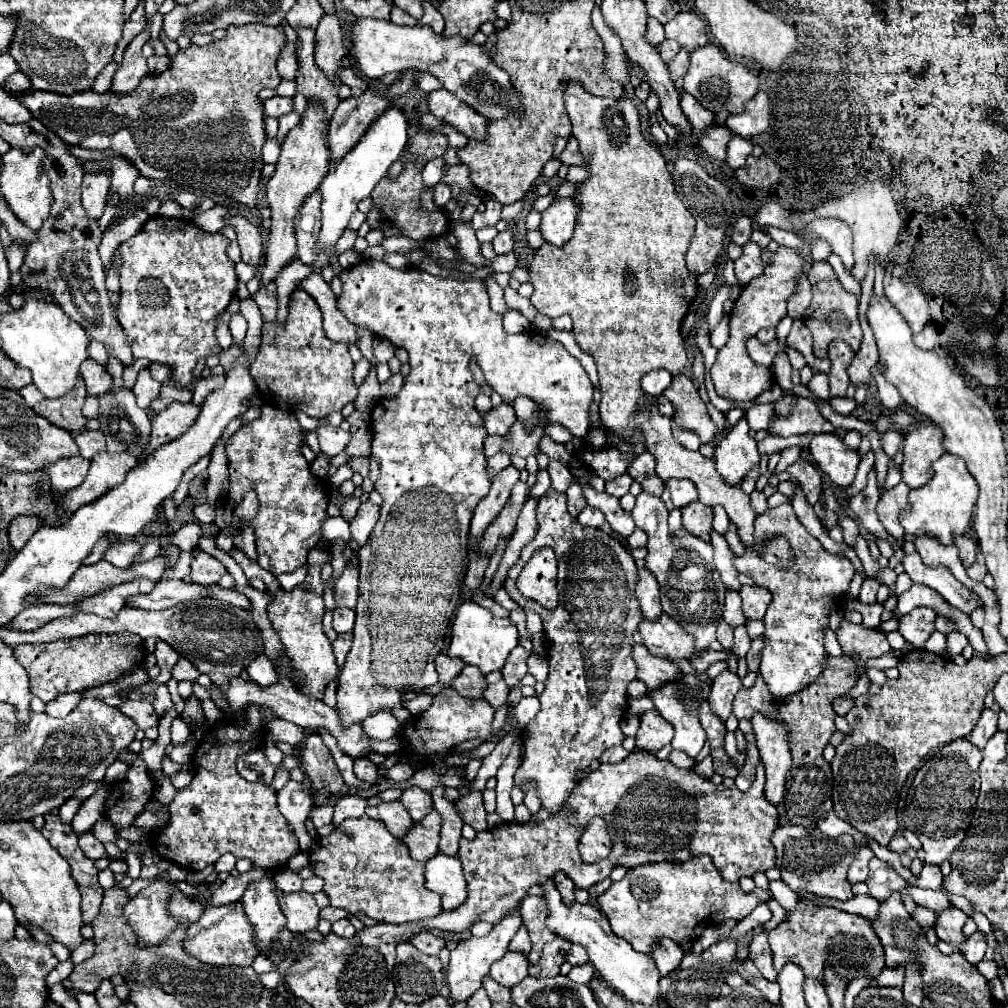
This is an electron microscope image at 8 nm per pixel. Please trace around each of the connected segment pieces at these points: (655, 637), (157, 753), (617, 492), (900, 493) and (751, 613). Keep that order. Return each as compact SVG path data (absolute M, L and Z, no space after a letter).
M662 613L656 621L642 617L638 631L648 651L656 657L688 659L694 653L698 653L698 649L692 643L692 637L680 625L676 625L666 613Z
M170 709L170 711L160 719L160 723L158 723L160 735L158 735L156 743L154 743L150 749L140 751L140 757L146 761L148 771L150 771L150 777L152 777L156 783L160 783L160 781L164 779L164 775L162 775L162 757L164 757L168 745L170 745L170 723L172 723L172 719L174 719L176 715L178 715L178 713L176 713L174 709Z
M624 473L624 477L618 477L616 481L608 481L604 491L606 491L608 495L614 495L614 497L618 497L618 499L620 499L622 495L626 495L626 493L628 493L628 489L630 489L632 481L634 481L634 479L632 479L628 473Z
M900 481L896 487L884 491L876 505L876 513L878 513L880 521L884 523L886 531L898 539L900 545L904 543L904 539L902 539L904 529L902 529L898 517L900 517L900 511L904 511L908 507L908 491L910 491L910 487L904 481Z
M742 585L740 597L742 597L742 611L746 619L762 619L772 599L768 589L758 587L758 585Z

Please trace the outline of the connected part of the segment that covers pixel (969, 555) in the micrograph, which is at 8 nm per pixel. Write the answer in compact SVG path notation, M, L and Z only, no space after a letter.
M960 535L954 539L958 551L960 551L960 561L968 569L976 561L976 543L968 535Z

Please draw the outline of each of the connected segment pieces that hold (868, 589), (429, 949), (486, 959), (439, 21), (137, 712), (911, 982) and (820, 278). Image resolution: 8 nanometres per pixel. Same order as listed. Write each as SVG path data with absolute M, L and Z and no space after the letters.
M866 577L864 583L862 583L862 589L860 589L858 599L860 599L862 603L866 603L866 605L876 603L876 591L878 591L878 587L880 587L880 581Z
M420 931L416 933L412 939L410 939L412 945L416 945L422 953L428 953L428 955L438 955L444 947L446 947L446 941L430 931Z
M514 909L508 915L504 915L500 919L500 923L496 923L486 937L470 937L466 941L460 941L458 947L454 951L450 951L448 983L450 983L450 993L452 993L454 1001L468 999L470 995L474 995L482 987L484 975L488 975L488 971L490 971L490 967L492 967L494 961L498 961L500 957L504 957L504 953L508 951L508 943L514 937L516 929L520 929L520 925L522 925L520 911Z
M424 1L424 17L418 23L420 25L430 25L436 33L444 31L444 19L440 17L440 11L430 1Z
M124 697L118 709L120 709L122 713L130 715L130 717L138 723L138 727L140 727L142 731L146 731L148 727L154 727L154 725L158 723L156 713L154 713L154 707L152 707L152 703L146 701L146 699L142 699L142 701L132 701L130 697Z
M906 965L906 979L904 979L904 1001L908 1005L922 1005L922 977L920 977L920 969L916 969L916 965Z
M814 263L810 273L808 273L808 281L812 283L812 303L804 315L804 325L812 331L814 335L814 355L816 357L826 357L828 351L828 343L834 339L842 339L846 341L854 351L860 349L862 343L862 329L860 329L860 321L858 321L858 297L850 295L840 281L834 275L834 269L826 263Z

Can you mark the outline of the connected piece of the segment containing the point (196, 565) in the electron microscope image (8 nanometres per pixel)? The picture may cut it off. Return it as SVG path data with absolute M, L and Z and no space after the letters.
M194 551L192 571L190 571L192 583L198 583L198 585L218 583L222 573L224 573L224 565L220 561L216 561L212 555L204 551Z

